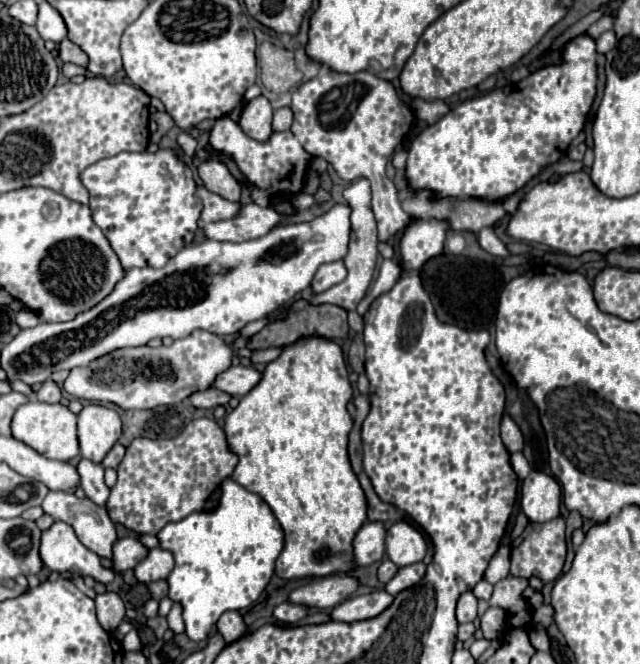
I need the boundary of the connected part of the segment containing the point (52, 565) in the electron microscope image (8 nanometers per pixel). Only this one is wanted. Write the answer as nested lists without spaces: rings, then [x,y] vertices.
[[[55,522],[41,536],[41,560],[53,572],[71,572],[73,576],[91,576],[101,584],[113,582],[111,570],[101,566],[95,552],[85,548],[65,522]]]

